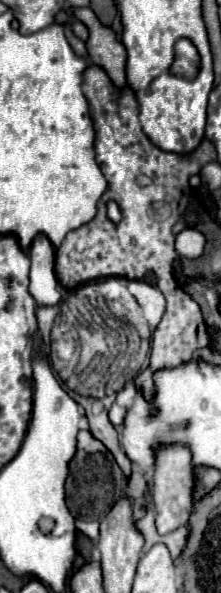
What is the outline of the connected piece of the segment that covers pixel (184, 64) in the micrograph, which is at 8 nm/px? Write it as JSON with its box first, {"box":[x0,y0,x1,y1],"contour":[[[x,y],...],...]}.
{"box":[170,38,200,80],"contour":[[[180,38],[174,46],[174,62],[170,72],[188,80],[194,80],[200,70],[200,56],[196,46],[188,38]]]}

